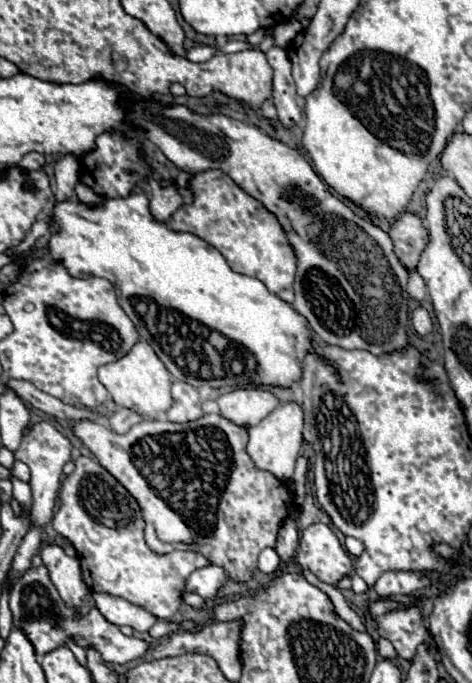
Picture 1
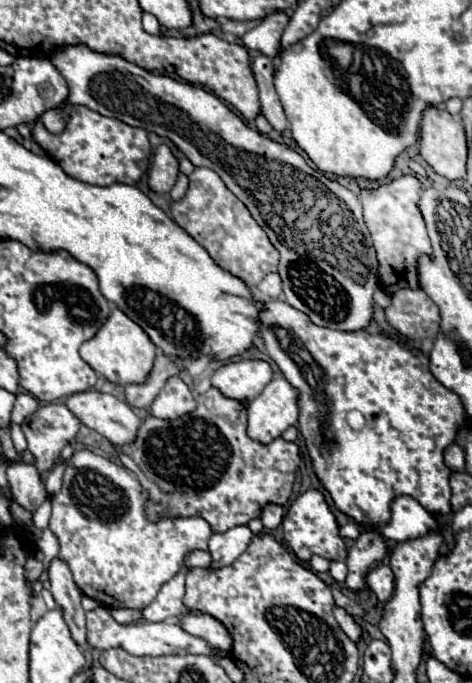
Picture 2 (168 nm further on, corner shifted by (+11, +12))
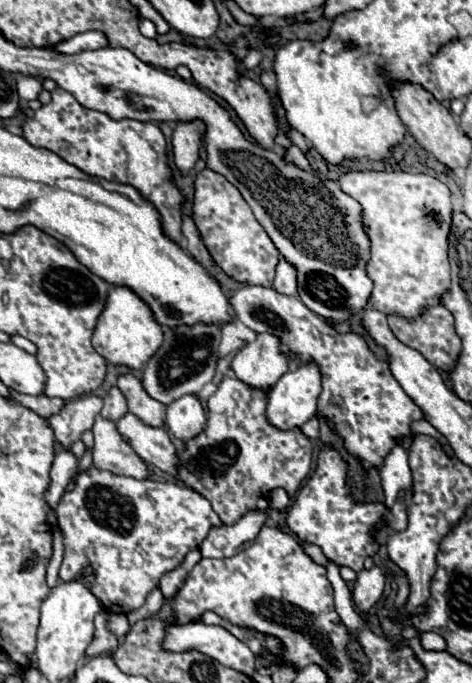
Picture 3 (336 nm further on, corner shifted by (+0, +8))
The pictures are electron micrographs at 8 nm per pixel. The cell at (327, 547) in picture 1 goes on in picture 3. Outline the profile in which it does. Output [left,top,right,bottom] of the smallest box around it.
[287,448,407,572]

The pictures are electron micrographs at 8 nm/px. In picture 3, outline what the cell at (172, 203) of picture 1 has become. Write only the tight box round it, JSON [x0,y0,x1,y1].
[173,122,201,176]

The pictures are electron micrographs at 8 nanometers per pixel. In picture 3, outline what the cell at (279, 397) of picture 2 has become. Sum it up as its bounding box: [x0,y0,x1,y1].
[267,364,321,430]

